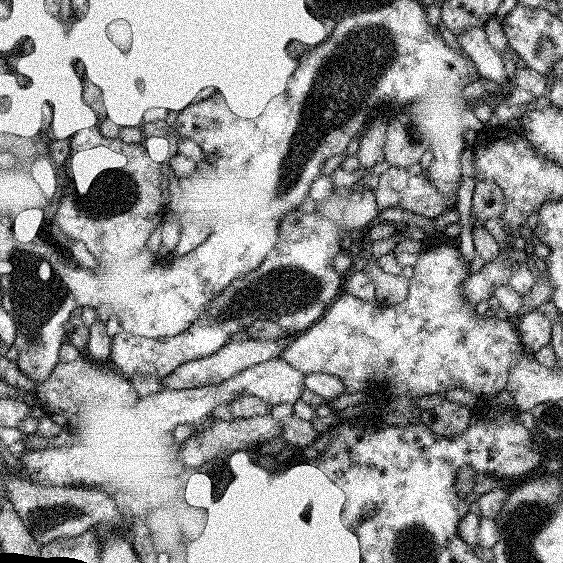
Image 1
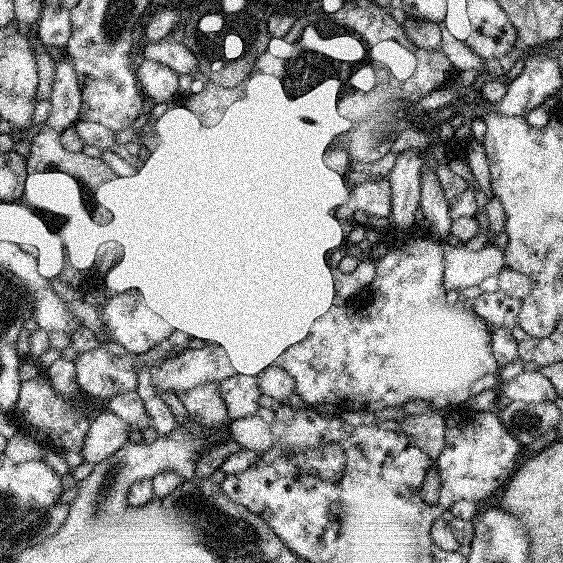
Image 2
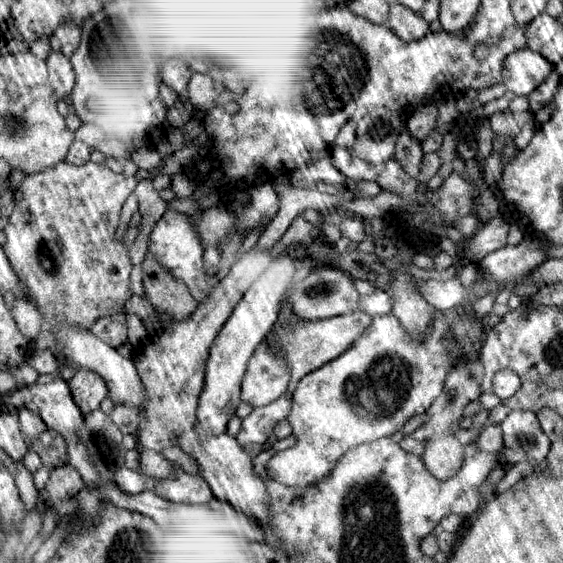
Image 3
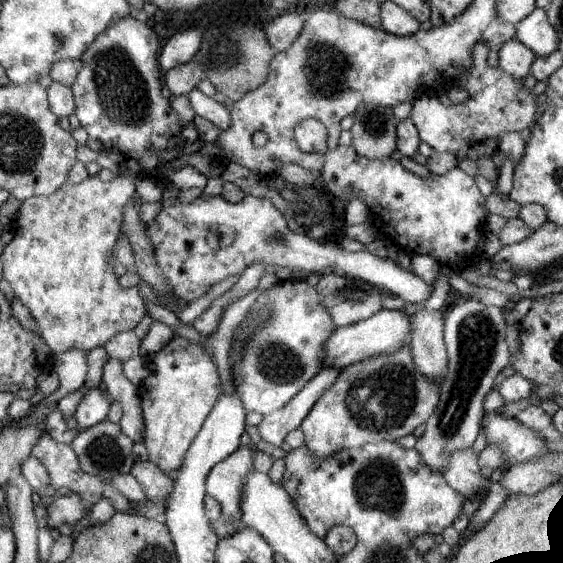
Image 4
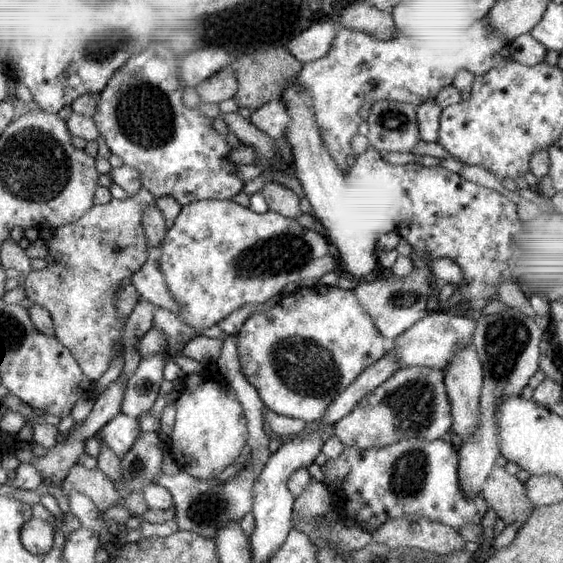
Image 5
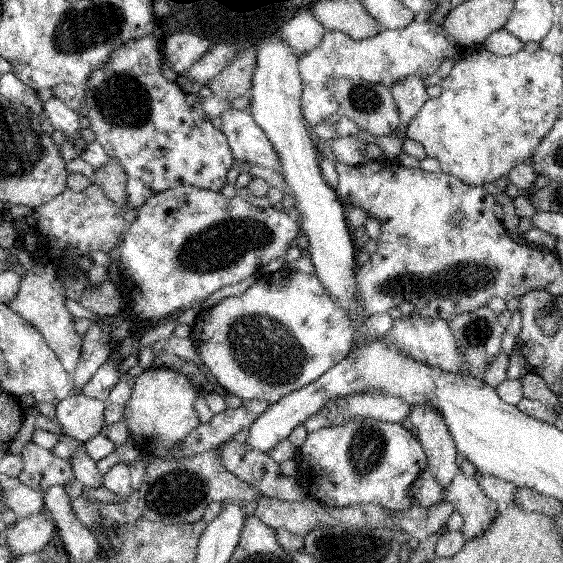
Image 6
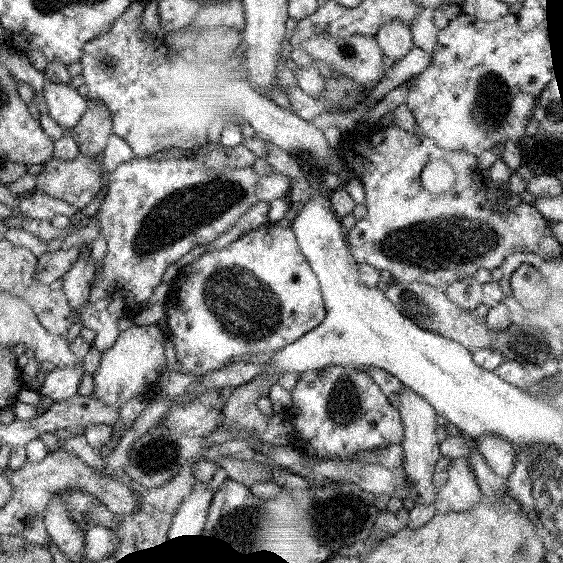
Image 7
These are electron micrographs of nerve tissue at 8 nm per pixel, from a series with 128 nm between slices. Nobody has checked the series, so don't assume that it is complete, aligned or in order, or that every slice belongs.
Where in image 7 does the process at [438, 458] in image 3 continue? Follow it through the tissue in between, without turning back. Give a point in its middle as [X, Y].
[461, 493]

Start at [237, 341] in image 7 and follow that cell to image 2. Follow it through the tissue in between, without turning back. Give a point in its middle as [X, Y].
[276, 382]

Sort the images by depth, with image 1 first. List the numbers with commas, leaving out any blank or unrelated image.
1, 2, 3, 4, 5, 6, 7

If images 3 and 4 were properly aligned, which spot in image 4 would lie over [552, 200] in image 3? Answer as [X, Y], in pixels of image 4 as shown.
[555, 198]

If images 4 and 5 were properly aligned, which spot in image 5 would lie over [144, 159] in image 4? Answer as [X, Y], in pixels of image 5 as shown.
[169, 176]

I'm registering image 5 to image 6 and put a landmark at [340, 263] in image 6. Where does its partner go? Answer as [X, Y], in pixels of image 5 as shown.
[369, 272]

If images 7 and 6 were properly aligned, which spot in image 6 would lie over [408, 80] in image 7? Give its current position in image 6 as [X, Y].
[423, 117]

